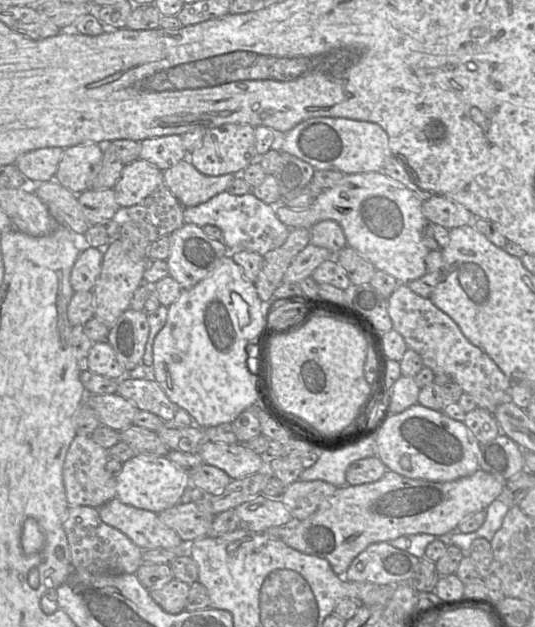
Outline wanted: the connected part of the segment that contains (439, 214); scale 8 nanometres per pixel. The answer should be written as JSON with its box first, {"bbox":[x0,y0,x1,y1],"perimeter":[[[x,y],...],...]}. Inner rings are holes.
{"bbox":[422,196,472,229],"perimeter":[[[433,196],[425,200],[422,205],[423,214],[427,223],[433,223],[454,229],[472,224],[472,213],[458,202],[442,196]]]}

